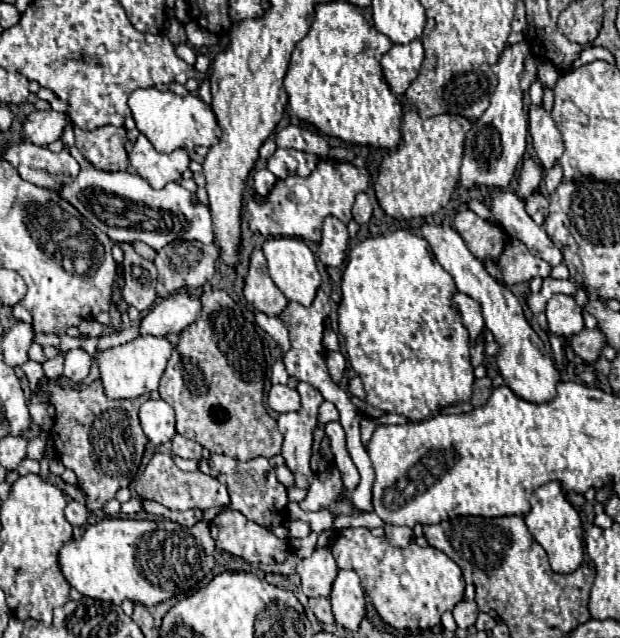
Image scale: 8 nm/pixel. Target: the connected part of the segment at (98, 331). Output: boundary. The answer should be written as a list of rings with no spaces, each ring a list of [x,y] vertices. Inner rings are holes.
[[[83,320],[77,328],[81,334],[90,337],[99,337],[110,333],[107,326],[100,324],[95,320]]]

